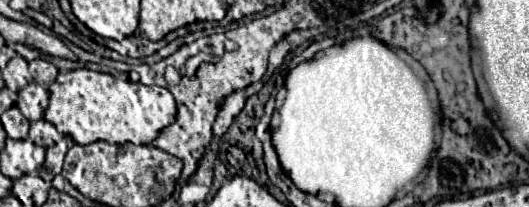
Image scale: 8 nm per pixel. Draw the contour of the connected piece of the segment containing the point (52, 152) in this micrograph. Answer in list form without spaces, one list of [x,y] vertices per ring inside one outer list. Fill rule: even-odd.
[[[62,140],[60,144],[54,144],[46,150],[45,161],[42,168],[39,171],[39,176],[47,181],[51,182],[53,178],[62,172],[62,162],[64,162],[64,156],[66,156],[66,142]],[[45,171],[50,174],[50,177],[45,176]]]

